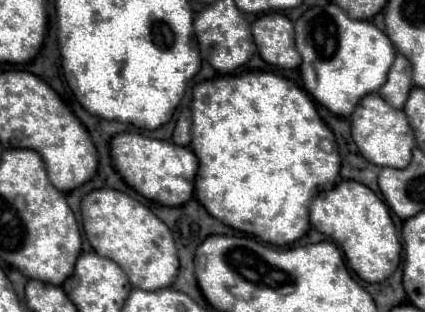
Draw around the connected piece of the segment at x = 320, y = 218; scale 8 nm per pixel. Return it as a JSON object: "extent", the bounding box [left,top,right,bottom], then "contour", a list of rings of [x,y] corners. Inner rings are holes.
{"extent":[311,181,401,283],"contour":[[[339,181],[335,189],[319,193],[311,203],[311,225],[343,249],[349,267],[367,283],[385,281],[401,261],[401,243],[389,207],[357,181]]]}

